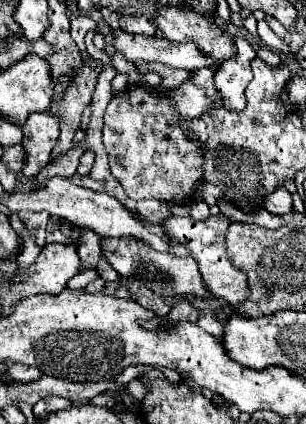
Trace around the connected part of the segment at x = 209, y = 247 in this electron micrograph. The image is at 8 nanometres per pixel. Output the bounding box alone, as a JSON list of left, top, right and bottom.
[163,214,249,304]

